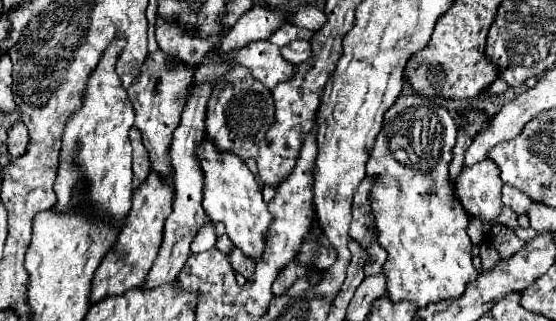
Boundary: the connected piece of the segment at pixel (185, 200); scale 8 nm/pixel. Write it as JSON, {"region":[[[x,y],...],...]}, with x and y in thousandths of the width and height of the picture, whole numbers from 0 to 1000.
{"region":[[[365,271],[365,283],[358,283],[358,296],[344,296],[344,308],[336,308],[336,327],[326,352],[326,383],[311,414],[311,445],[308,445],[308,508],[311,508],[311,564],[315,564],[315,632],[311,632],[311,657],[297,688],[297,726],[293,726],[293,763],[290,782],[264,857],[264,875],[257,882],[257,894],[282,894],[286,882],[308,882],[318,869],[322,844],[329,838],[336,801],[344,794],[344,751],[354,732],[358,707],[372,688],[372,664],[365,657],[362,620],[365,620],[365,533],[362,533],[362,508],[354,489],[354,464],[365,452],[369,439],[369,327],[376,315],[379,283],[372,283],[372,271]]]}

